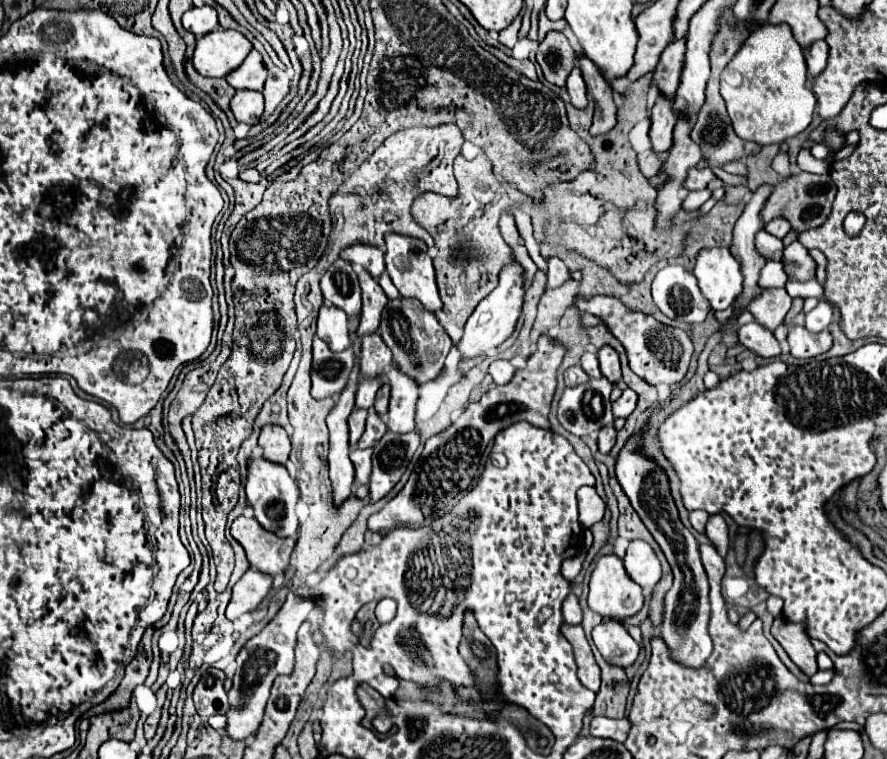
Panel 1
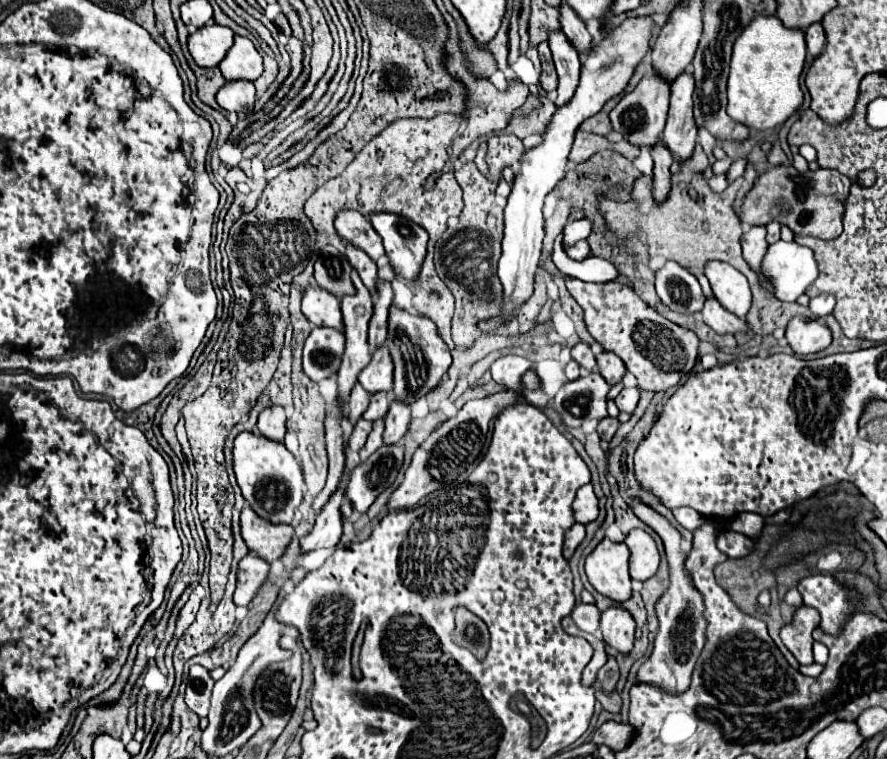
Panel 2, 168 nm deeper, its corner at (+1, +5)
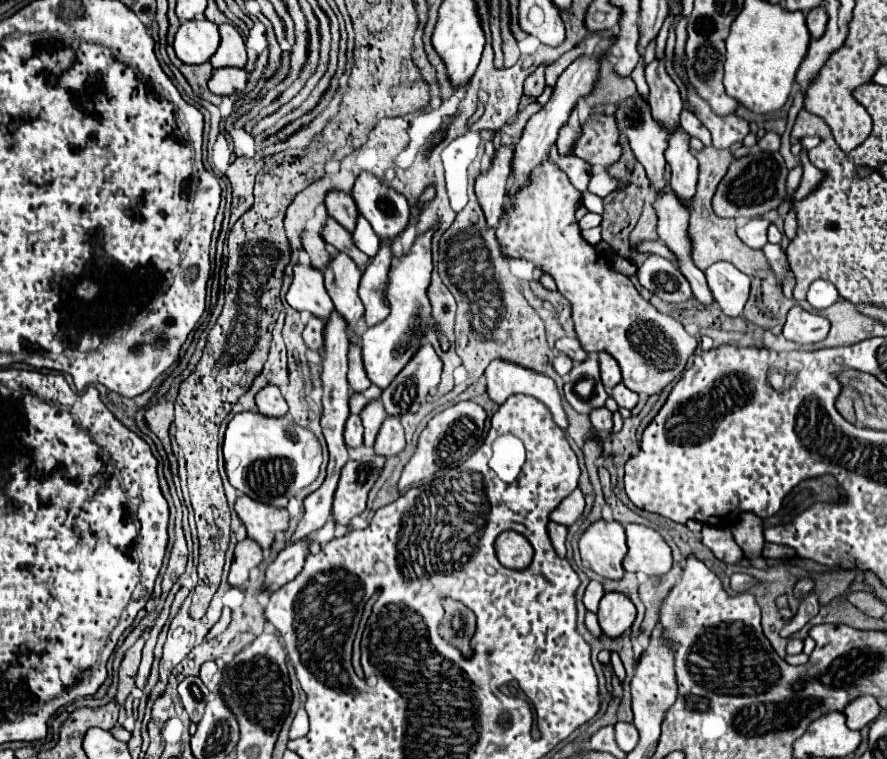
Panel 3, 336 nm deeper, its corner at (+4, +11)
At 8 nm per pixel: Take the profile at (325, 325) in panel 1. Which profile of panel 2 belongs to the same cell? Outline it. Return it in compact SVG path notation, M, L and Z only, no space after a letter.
M305 287L301 311L315 325L335 327L337 331L343 331L339 299L321 287Z

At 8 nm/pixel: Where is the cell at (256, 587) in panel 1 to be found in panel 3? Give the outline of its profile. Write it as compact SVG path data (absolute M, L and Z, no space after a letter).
M244 539L236 545L234 551L234 561L230 567L230 575L228 575L228 583L232 587L244 587L244 583L250 577L250 569L258 567L262 563L262 549L260 545L256 545L256 541Z

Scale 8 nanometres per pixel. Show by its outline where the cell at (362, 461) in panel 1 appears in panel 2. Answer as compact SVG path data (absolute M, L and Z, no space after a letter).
M377 419L377 421L373 421L373 429L371 429L371 433L369 433L369 437L367 437L365 447L359 451L361 461L365 461L371 453L375 453L375 451L383 445L381 435L383 435L383 419Z

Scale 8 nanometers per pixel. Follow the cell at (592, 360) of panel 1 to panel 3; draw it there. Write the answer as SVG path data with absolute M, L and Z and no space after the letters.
M562 337L562 339L558 339L556 341L556 349L560 351L560 353L566 353L572 361L576 361L576 363L580 363L580 361L584 361L586 359L586 351L582 349L582 345L578 343L578 339L576 337Z

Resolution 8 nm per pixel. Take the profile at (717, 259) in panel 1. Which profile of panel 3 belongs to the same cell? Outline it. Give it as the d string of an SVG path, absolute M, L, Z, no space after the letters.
M718 261L706 269L708 287L728 317L740 317L748 301L750 279L732 263Z

